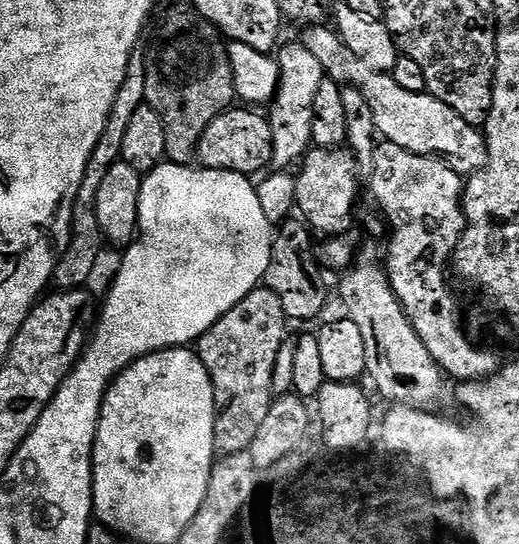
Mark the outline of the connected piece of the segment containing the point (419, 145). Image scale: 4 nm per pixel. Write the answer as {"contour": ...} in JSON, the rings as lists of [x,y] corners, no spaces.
{"contour":[[[308,25],[303,28],[303,31],[304,47],[310,49],[311,55],[318,60],[318,65],[322,65],[325,76],[339,83],[343,88],[357,87],[362,97],[366,97],[366,105],[370,105],[370,113],[374,113],[374,125],[381,140],[398,145],[410,153],[418,153],[422,157],[442,161],[461,177],[471,177],[476,171],[484,168],[484,163],[488,159],[488,146],[484,140],[484,132],[477,124],[458,117],[458,113],[454,113],[450,105],[438,101],[433,95],[410,93],[410,89],[402,89],[402,85],[398,85],[398,81],[394,81],[389,72],[370,69],[366,61],[361,61],[352,50],[346,49],[346,45],[331,26]]]}

